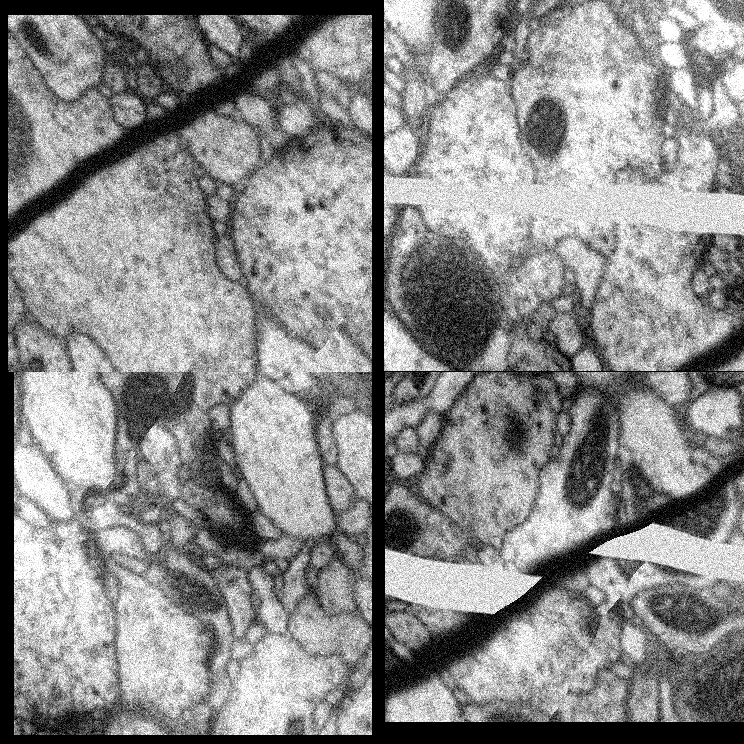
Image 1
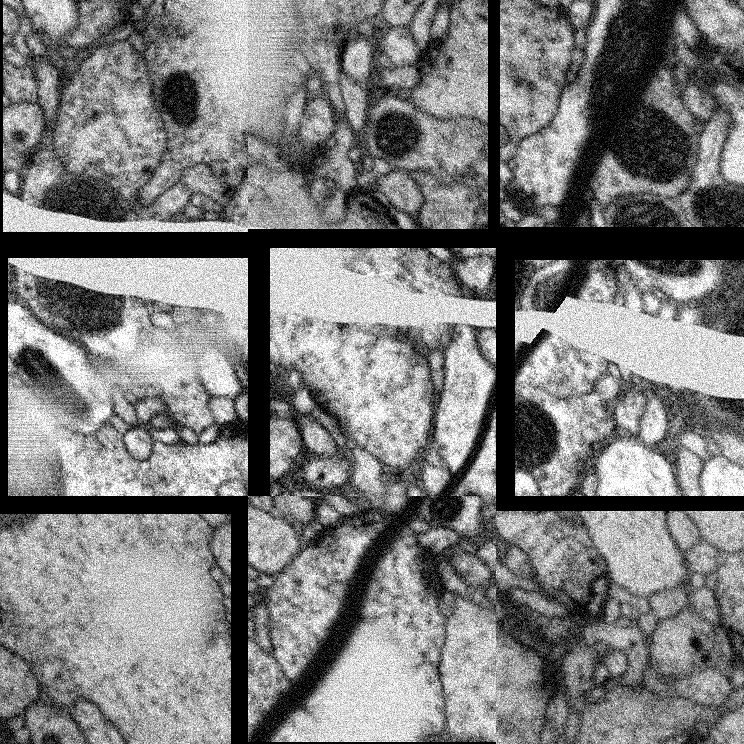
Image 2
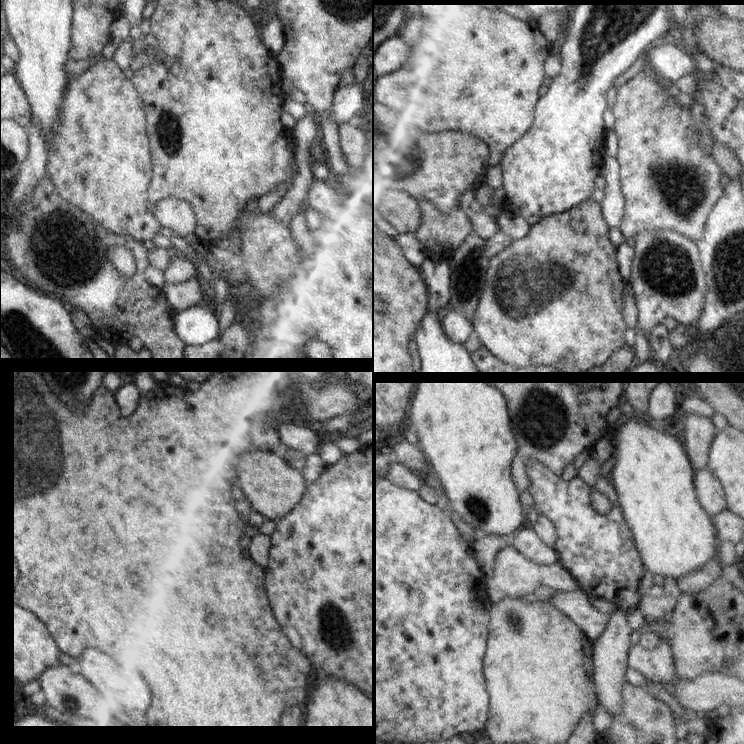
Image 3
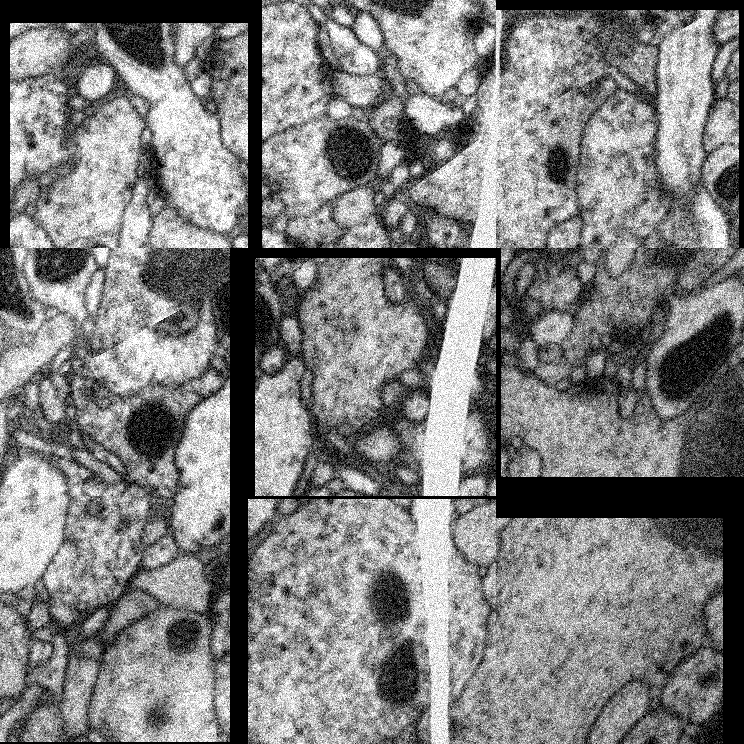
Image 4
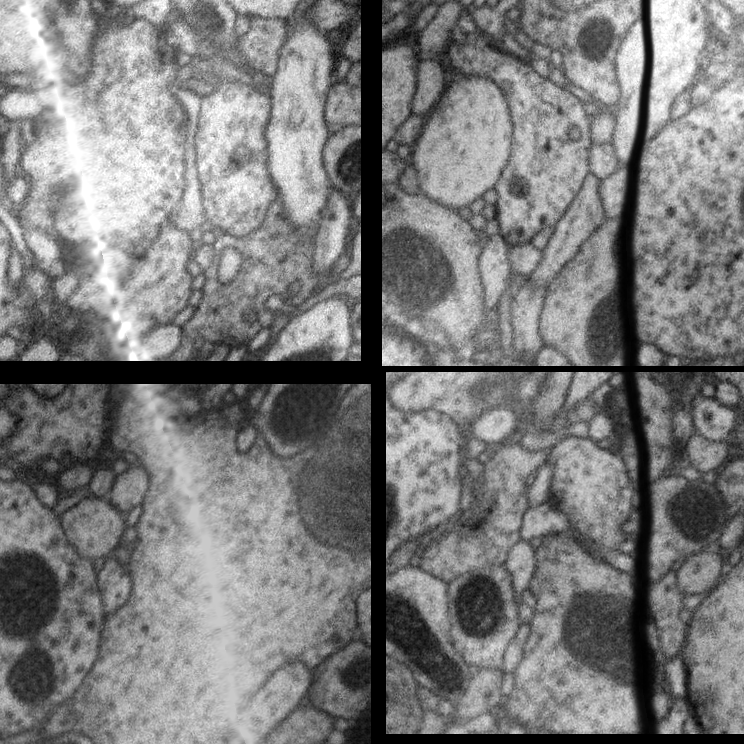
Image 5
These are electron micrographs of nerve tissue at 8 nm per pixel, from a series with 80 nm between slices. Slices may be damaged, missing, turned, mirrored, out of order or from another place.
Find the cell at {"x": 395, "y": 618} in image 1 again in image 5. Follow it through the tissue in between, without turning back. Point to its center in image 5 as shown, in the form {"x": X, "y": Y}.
{"x": 699, "y": 574}

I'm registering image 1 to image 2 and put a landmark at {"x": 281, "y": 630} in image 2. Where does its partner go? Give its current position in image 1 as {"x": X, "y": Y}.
{"x": 245, "y": 250}

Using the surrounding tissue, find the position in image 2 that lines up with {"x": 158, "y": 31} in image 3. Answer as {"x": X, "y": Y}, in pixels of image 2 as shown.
{"x": 173, "y": 9}

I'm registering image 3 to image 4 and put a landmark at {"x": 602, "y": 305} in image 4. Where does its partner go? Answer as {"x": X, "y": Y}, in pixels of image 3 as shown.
{"x": 141, "y": 310}

